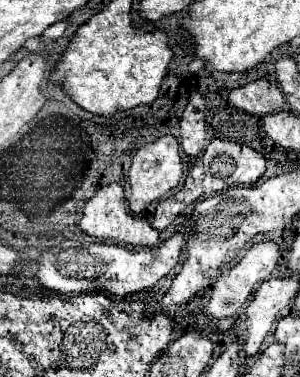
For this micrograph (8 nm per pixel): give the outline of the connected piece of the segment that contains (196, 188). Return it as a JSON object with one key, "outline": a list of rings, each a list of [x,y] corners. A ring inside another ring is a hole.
{"outline":[[[213,139],[205,153],[199,155],[187,175],[185,187],[175,195],[175,199],[171,201],[159,201],[157,209],[155,209],[155,217],[153,217],[153,227],[157,229],[165,229],[173,223],[173,219],[193,201],[197,201],[201,195],[209,195],[209,193],[221,193],[225,187],[231,185],[253,185],[261,175],[265,173],[265,157],[261,153],[257,153],[255,149],[247,147],[247,145],[237,145],[233,141],[225,141],[225,139]]]}

